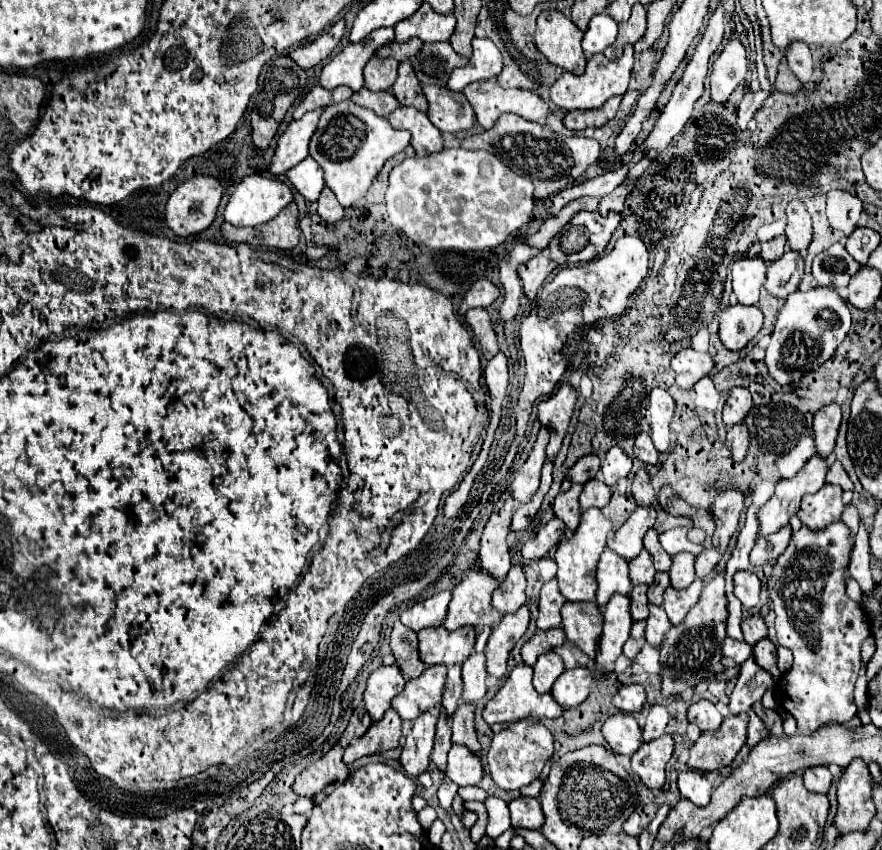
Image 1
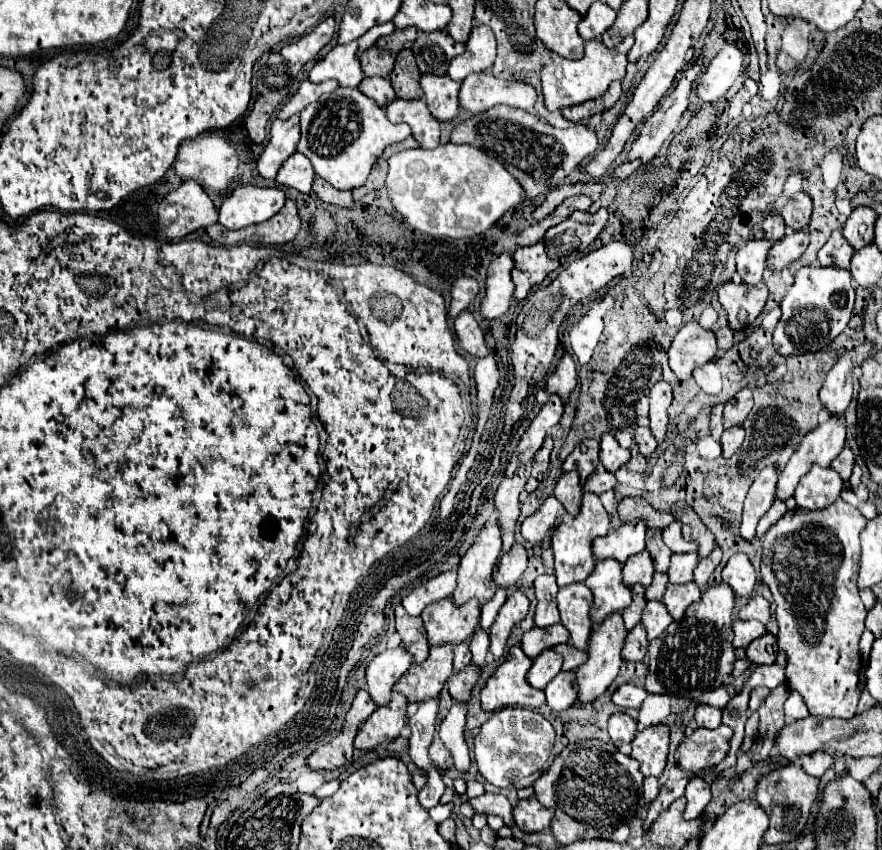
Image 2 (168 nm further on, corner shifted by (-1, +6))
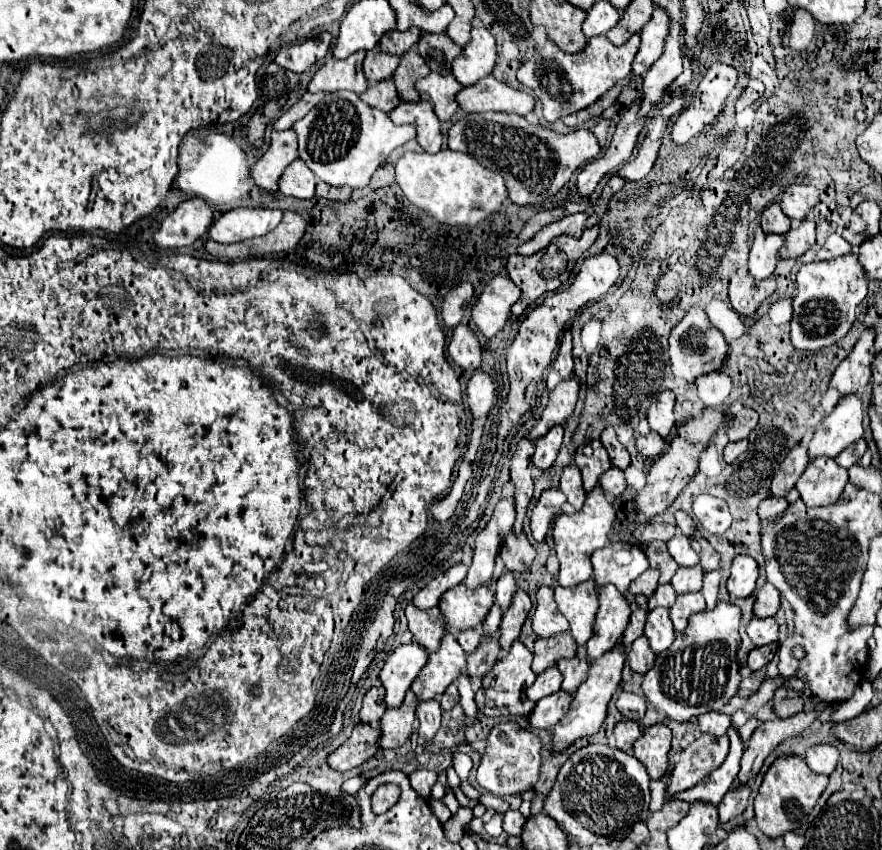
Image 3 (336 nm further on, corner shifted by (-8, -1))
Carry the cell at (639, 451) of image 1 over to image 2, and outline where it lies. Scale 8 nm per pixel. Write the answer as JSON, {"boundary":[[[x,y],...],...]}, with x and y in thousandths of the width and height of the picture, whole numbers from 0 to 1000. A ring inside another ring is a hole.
{"boundary":[[[720,504],[720,520],[722,520],[724,532],[731,539],[738,536],[743,532],[743,527],[745,527],[745,518],[740,515],[740,511],[738,511],[736,504]]]}

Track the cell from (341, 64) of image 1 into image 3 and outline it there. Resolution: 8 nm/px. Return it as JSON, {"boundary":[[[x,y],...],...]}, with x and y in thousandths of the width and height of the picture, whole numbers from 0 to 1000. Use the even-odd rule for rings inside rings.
{"boundary":[[[404,60],[395,69],[372,69],[354,91],[349,107],[351,109],[376,109],[385,105],[395,105],[401,109],[413,109],[417,105],[417,95],[410,86],[410,72],[415,60]]]}

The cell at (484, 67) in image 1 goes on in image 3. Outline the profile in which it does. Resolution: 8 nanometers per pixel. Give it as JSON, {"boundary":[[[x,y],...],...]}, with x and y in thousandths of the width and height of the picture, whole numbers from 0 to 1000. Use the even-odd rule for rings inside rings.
{"boundary":[[[549,32],[535,34],[535,48],[526,55],[524,65],[512,74],[515,91],[526,100],[540,100],[546,91],[556,88],[562,76],[562,48]]]}

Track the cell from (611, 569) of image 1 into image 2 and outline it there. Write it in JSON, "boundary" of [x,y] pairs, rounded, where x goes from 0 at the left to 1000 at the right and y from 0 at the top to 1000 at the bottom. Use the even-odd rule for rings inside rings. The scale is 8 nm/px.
{"boundary":[[[693,656],[679,659],[663,687],[675,701],[668,718],[672,734],[681,734],[690,722],[706,720],[715,708],[715,694],[704,685],[704,664]]]}

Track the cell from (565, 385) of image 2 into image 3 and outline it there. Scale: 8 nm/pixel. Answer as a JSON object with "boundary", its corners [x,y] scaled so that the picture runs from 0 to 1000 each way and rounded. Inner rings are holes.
{"boundary":[[[646,389],[637,394],[635,413],[630,425],[626,427],[626,434],[621,439],[621,455],[630,455],[635,448],[651,444],[651,425],[649,425],[649,396]]]}

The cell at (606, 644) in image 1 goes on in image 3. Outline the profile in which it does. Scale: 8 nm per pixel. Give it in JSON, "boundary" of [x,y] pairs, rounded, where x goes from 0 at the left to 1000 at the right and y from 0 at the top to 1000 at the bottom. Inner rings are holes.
{"boundary":[[[696,759],[696,764],[692,764],[689,768],[685,768],[683,773],[669,778],[667,799],[651,815],[646,839],[642,839],[639,846],[635,846],[635,851],[628,855],[628,881],[630,884],[639,884],[653,869],[664,867],[664,865],[673,865],[680,858],[680,853],[683,853],[683,848],[687,844],[687,829],[689,829],[689,825],[694,822],[696,813],[703,806],[707,775],[710,775],[710,768],[701,759]]]}

